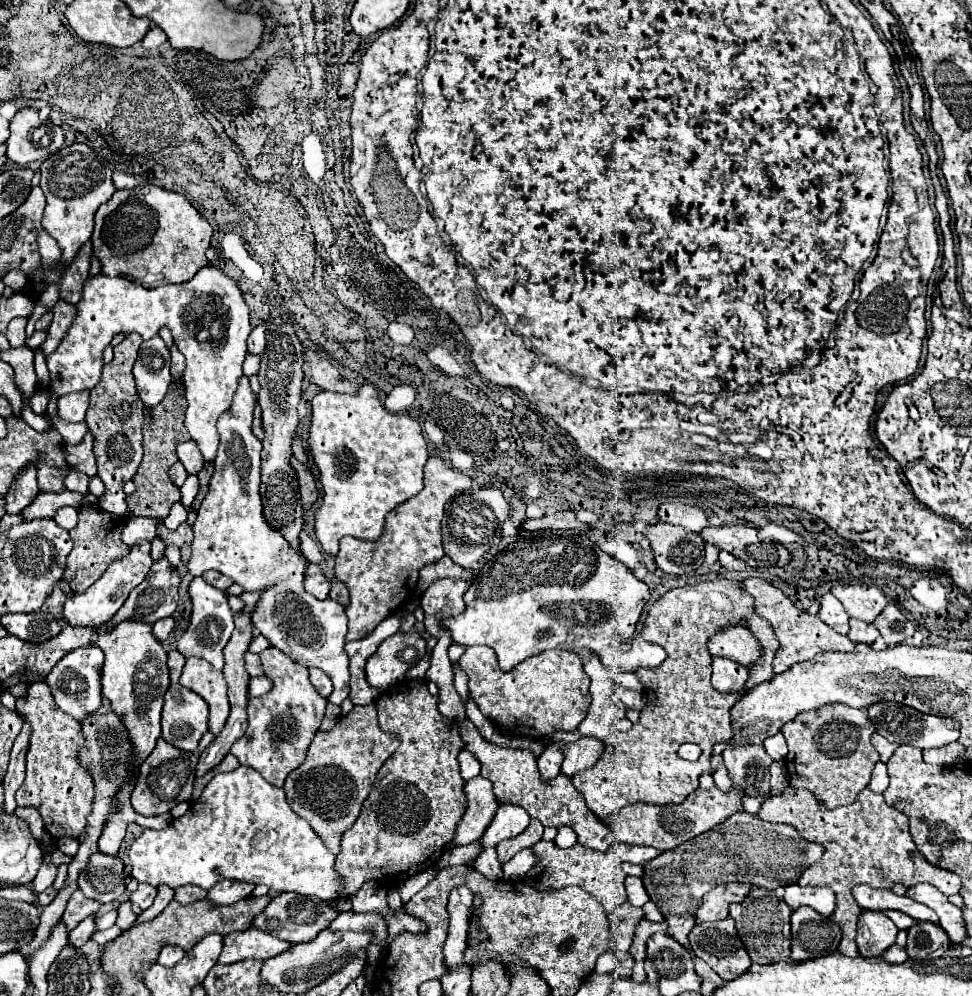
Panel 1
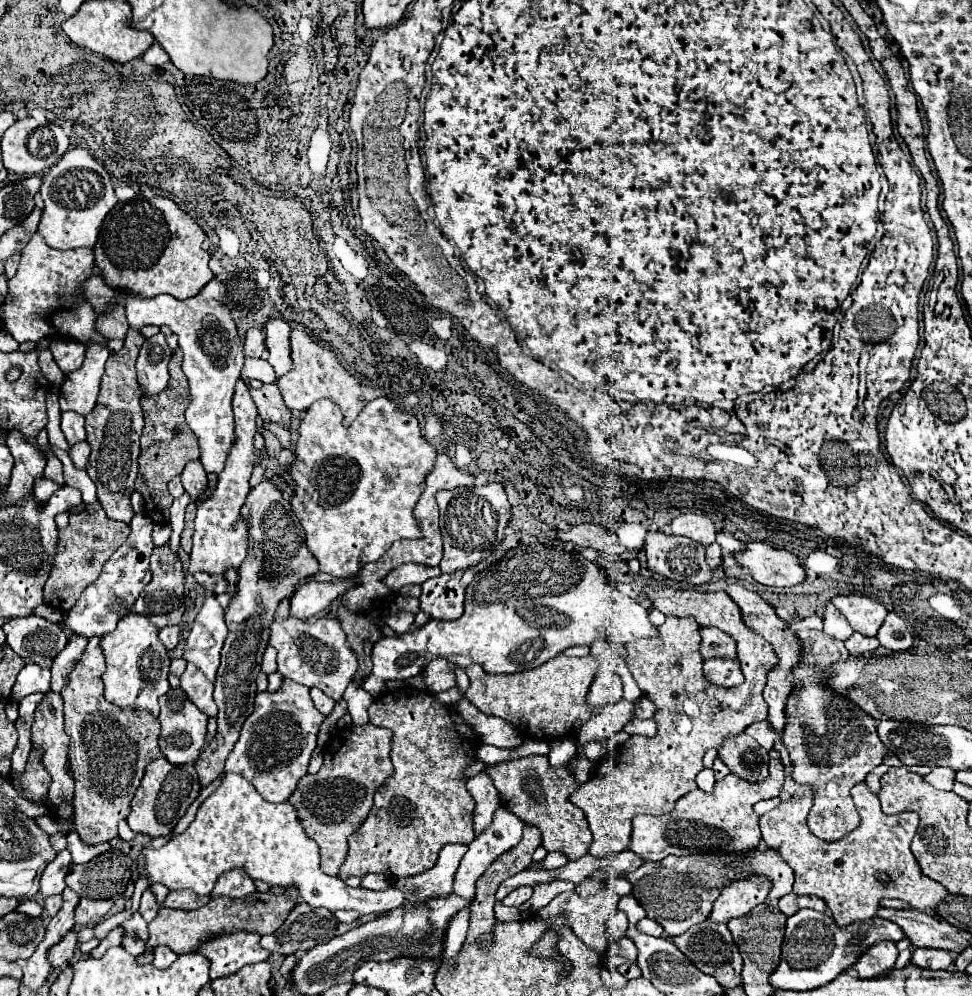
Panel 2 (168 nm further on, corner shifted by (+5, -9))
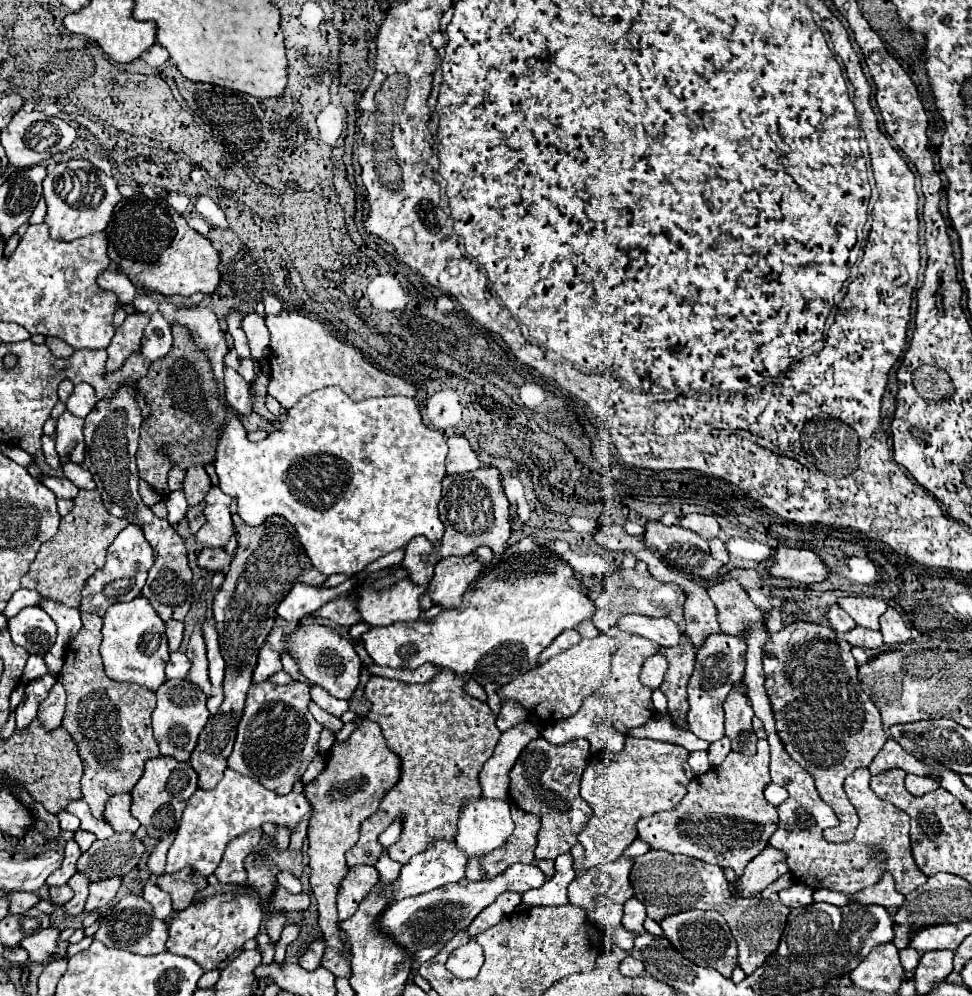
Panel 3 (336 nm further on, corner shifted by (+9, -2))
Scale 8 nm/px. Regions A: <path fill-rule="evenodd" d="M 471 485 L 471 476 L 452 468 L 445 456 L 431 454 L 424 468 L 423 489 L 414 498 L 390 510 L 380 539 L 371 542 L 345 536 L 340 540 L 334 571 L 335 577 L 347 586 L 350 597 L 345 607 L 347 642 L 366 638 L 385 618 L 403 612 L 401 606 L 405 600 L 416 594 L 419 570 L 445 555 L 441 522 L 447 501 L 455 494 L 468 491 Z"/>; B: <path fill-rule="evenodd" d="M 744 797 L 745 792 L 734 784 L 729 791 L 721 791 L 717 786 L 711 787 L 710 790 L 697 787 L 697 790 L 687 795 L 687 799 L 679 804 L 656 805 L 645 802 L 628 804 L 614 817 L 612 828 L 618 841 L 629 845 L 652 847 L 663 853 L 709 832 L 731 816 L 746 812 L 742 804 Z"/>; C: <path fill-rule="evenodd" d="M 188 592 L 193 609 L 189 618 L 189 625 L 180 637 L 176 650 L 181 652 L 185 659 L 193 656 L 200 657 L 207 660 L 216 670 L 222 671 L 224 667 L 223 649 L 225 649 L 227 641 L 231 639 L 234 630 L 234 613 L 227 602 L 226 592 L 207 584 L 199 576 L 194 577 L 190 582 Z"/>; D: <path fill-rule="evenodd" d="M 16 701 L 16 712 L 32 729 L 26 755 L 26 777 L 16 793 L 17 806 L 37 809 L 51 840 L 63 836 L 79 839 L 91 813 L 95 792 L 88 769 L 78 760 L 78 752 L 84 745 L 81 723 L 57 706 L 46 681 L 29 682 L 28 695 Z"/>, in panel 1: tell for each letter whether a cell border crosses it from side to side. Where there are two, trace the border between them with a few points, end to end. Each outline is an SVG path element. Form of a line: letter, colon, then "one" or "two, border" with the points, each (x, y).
A: one
B: one
C: one
D: one

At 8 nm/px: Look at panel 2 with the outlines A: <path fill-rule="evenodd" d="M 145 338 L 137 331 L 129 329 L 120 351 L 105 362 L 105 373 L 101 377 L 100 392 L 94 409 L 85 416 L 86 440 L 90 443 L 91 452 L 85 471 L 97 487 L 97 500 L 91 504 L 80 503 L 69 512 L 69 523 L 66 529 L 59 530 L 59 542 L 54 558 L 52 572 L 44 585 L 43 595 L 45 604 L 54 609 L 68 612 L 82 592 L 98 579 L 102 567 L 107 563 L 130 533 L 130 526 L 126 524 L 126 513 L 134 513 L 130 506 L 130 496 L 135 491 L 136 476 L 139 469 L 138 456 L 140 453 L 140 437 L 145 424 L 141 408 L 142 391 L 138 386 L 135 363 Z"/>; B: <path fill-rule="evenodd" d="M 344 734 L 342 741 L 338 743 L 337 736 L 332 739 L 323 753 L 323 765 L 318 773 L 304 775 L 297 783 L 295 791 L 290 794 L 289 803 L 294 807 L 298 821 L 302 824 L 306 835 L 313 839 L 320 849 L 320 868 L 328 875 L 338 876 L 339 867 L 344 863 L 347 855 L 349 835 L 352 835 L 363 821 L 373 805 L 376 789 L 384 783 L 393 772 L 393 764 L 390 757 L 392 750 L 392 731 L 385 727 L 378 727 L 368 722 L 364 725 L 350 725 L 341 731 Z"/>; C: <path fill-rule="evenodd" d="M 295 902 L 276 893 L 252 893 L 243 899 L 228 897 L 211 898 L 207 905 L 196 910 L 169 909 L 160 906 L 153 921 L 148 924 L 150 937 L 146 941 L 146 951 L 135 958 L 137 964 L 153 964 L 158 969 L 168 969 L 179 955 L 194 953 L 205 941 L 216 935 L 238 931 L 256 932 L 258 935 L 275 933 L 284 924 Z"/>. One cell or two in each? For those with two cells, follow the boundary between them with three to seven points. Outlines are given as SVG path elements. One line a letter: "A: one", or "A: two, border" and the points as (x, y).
A: two, border (97, 499), (104, 512), (110, 518), (125, 523)
B: one
C: two, border (178, 955), (169, 946), (161, 944), (153, 951), (152, 963)

